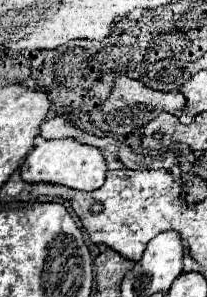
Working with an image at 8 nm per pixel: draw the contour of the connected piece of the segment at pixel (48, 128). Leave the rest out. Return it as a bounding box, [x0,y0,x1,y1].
[39,116,119,142]

